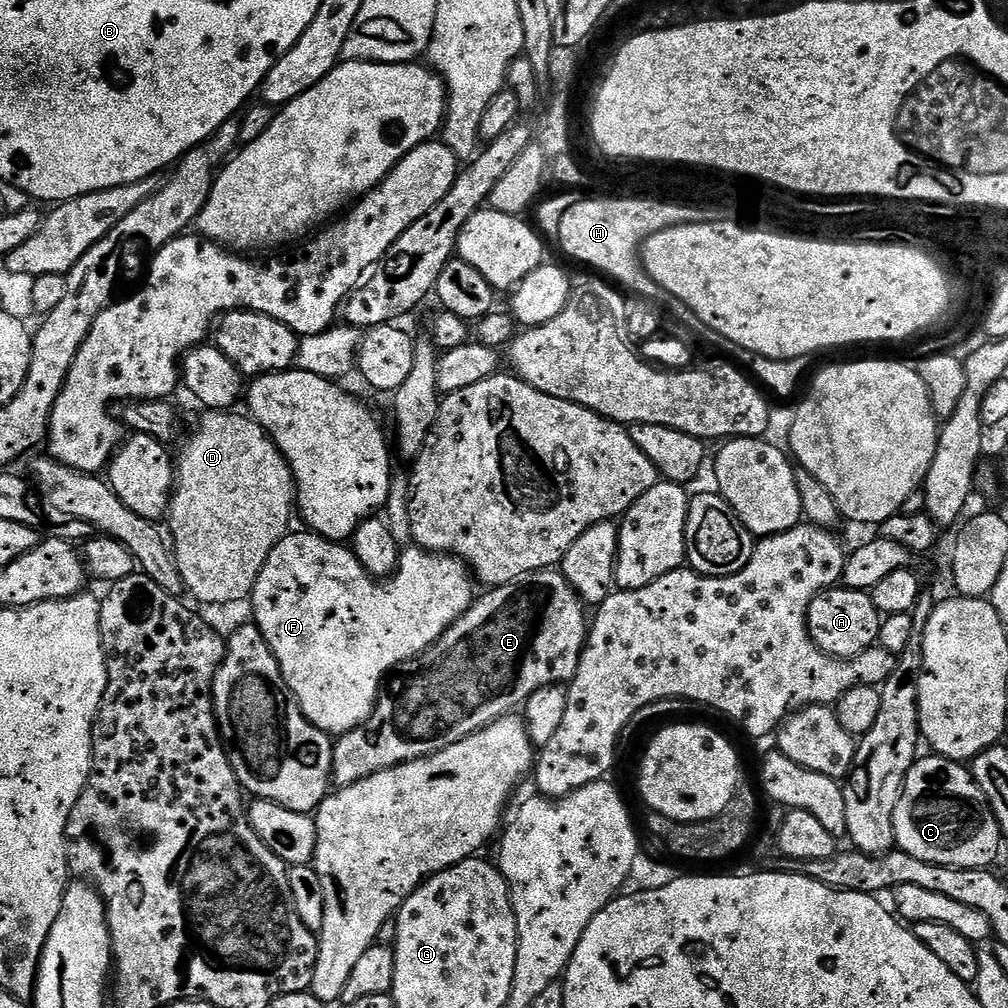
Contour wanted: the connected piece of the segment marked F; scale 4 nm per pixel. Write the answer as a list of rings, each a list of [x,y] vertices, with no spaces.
[[[311,530],[303,531],[293,531],[291,534],[283,536],[278,542],[278,546],[274,546],[270,558],[266,558],[266,562],[258,574],[256,585],[252,588],[250,605],[252,604],[252,612],[256,615],[253,616],[254,623],[262,630],[264,640],[278,658],[282,674],[286,678],[286,682],[290,686],[290,690],[294,694],[302,714],[315,728],[327,732],[329,736],[335,738],[355,728],[362,728],[365,722],[372,716],[372,712],[381,699],[380,687],[383,686],[384,679],[386,679],[386,684],[390,674],[395,673],[401,664],[408,660],[413,660],[416,656],[421,656],[431,644],[438,642],[438,638],[442,638],[442,634],[453,622],[458,618],[462,618],[462,614],[466,614],[466,610],[472,605],[474,599],[474,591],[472,592],[474,576],[468,565],[458,556],[449,556],[438,552],[425,552],[419,546],[409,546],[401,551],[400,562],[396,565],[395,572],[391,576],[377,582],[364,569],[362,562],[356,557],[356,553],[352,551],[351,547],[334,540],[327,540],[326,537],[318,536]]]

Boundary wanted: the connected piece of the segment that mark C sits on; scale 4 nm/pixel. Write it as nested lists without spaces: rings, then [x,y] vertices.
[[[935,754],[921,755],[906,774],[904,788],[893,816],[895,847],[922,862],[945,864],[948,868],[991,869],[1000,852],[1000,827],[988,805],[986,794],[963,763]]]

